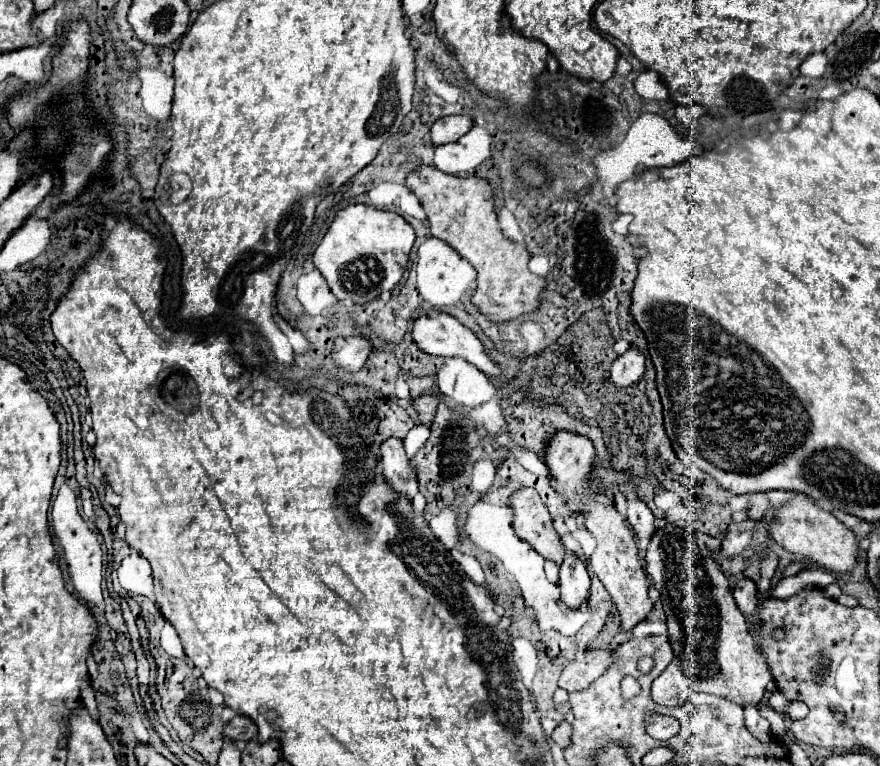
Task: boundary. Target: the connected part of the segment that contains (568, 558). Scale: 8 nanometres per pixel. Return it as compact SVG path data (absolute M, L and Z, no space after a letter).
M566 552L564 564L560 566L560 600L572 608L578 610L580 604L588 598L590 590L590 576L586 562L580 560L574 552Z

